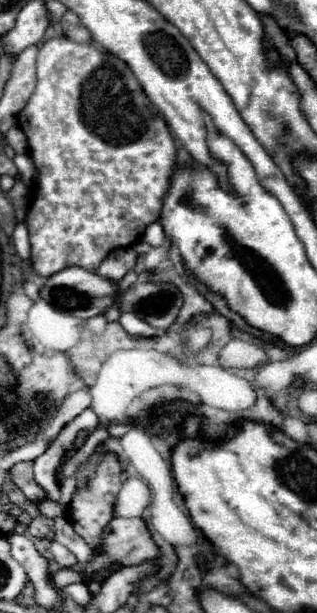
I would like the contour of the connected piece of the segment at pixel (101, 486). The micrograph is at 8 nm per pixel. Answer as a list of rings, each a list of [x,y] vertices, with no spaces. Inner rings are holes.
[[[108,453],[102,457],[100,465],[98,465],[98,473],[96,477],[84,487],[84,489],[78,489],[74,495],[72,495],[72,501],[70,501],[70,523],[74,525],[74,531],[86,539],[86,543],[96,549],[100,545],[100,533],[102,529],[106,527],[106,523],[112,519],[112,505],[114,505],[114,499],[122,487],[122,479],[120,479],[120,471],[122,471],[122,465],[118,463],[118,459]]]

